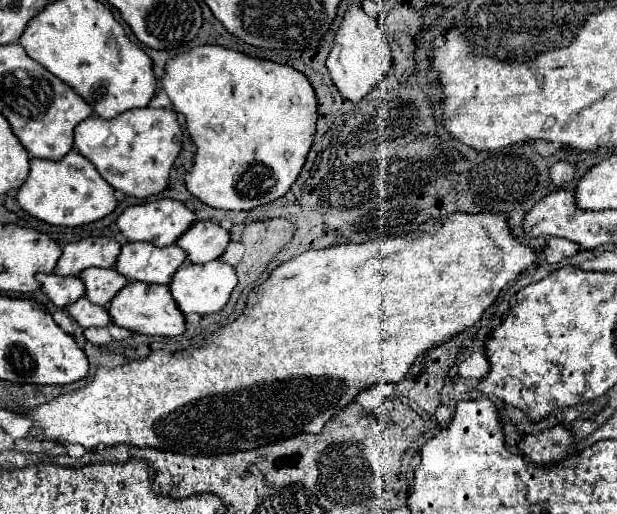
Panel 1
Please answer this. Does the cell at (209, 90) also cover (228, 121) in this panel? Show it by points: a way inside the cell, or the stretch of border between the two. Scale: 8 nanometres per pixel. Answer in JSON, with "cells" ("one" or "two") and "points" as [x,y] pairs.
{"cells":"one","points":[[226,108]]}

